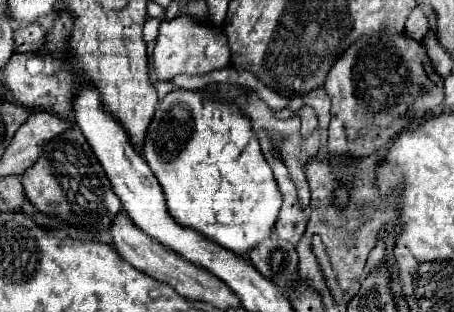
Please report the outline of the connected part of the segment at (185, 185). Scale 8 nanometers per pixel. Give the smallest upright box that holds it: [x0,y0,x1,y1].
[143,89,281,257]

